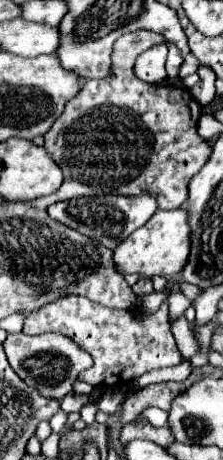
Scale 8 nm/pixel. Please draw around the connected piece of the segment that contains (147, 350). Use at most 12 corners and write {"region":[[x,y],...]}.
{"region":[[63,297],[25,319],[93,358],[77,379],[127,383],[183,361],[167,303],[151,317]]}

